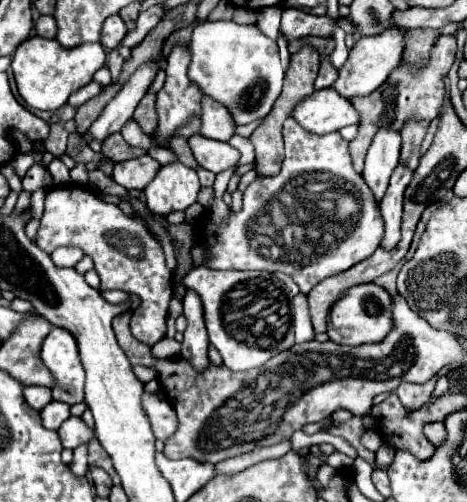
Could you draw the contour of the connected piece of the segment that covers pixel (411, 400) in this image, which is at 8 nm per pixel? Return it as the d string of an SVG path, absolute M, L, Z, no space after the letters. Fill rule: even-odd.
M430 379L430 383L424 383L424 385L416 385L416 383L402 383L398 389L396 389L396 395L400 397L402 405L404 407L410 407L410 409L420 409L430 393L434 391L434 385L436 385L436 379Z

